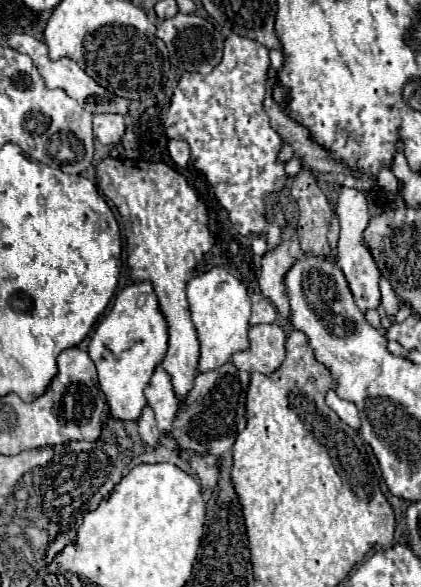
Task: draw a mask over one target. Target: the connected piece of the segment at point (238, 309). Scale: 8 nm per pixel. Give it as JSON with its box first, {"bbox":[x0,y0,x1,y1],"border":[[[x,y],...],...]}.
{"bbox":[186,267,250,373],"border":[[[214,267],[194,279],[188,281],[186,287],[188,293],[188,305],[192,323],[198,333],[200,341],[200,361],[198,361],[198,373],[208,373],[212,369],[218,369],[230,357],[238,351],[248,349],[248,317],[250,317],[250,299],[246,287],[226,269]]]}

